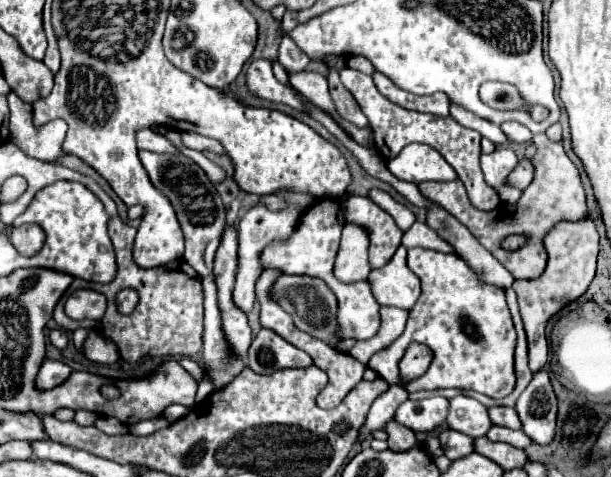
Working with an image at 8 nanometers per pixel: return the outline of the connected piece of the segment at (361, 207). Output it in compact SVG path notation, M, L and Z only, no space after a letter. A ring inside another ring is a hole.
M344 196L342 206L346 222L358 222L370 232L370 266L384 266L400 246L402 230L398 230L392 216L376 206L370 198Z

